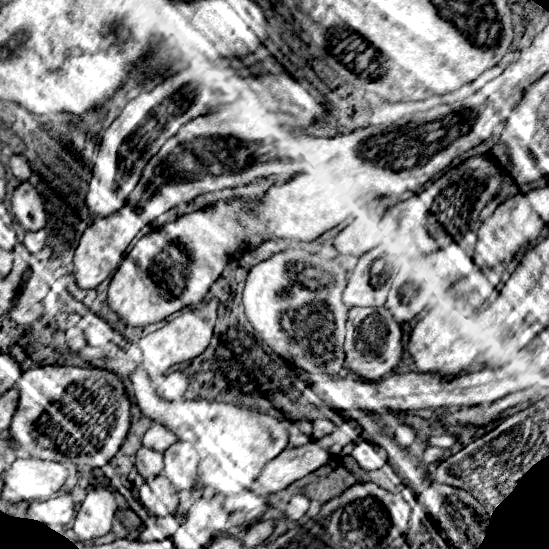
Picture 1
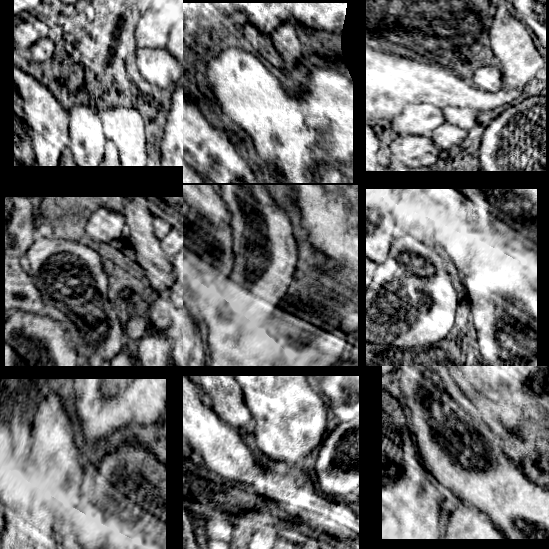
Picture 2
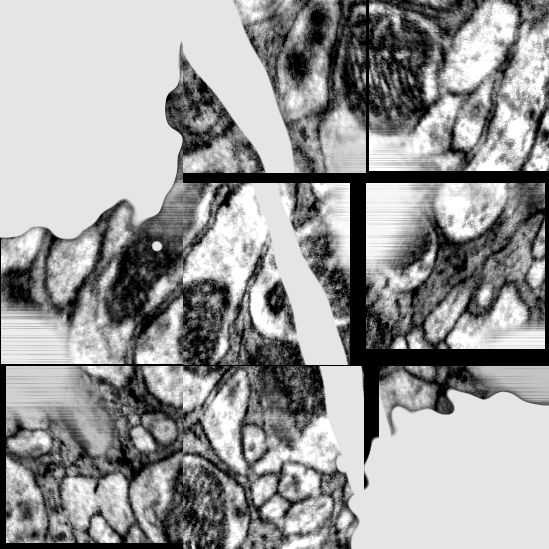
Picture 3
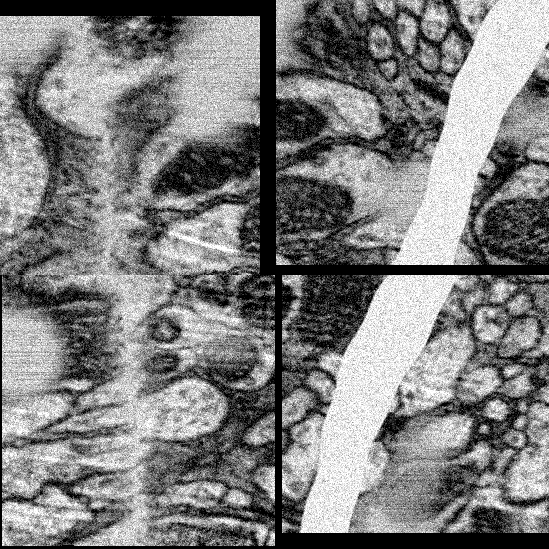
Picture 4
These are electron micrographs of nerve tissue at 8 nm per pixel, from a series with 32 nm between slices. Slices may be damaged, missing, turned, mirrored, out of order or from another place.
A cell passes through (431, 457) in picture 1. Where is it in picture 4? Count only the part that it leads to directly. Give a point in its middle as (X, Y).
(234, 499)

